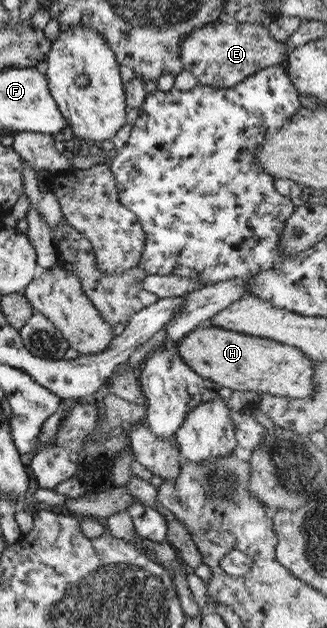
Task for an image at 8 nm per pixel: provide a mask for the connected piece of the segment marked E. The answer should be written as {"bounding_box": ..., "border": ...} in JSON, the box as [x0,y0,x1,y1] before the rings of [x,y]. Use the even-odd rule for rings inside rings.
{"bounding_box":[179,19,286,88],"border":[[[220,19],[185,34],[179,46],[179,60],[182,70],[190,72],[197,84],[214,88],[232,88],[262,68],[283,65],[286,60],[285,52],[286,44],[273,39],[266,26]]]}

